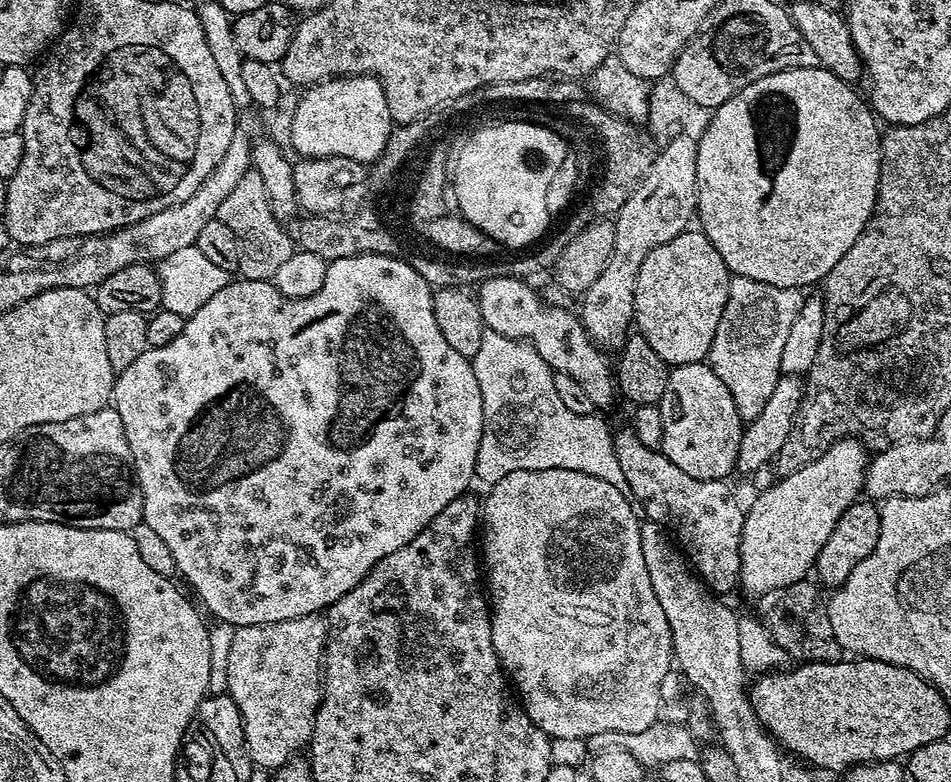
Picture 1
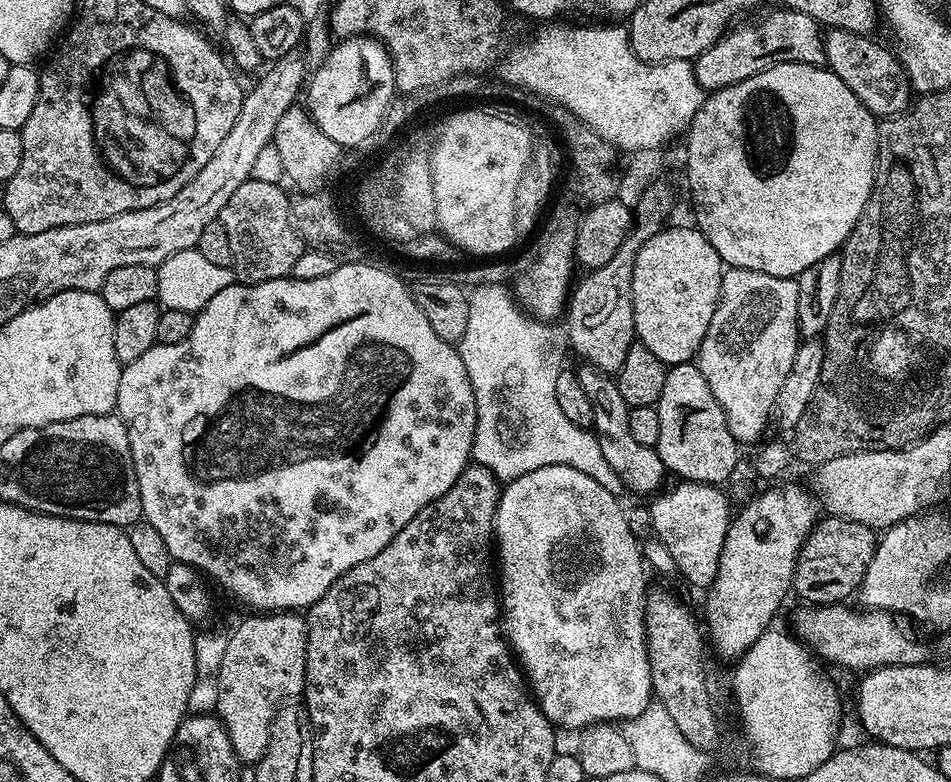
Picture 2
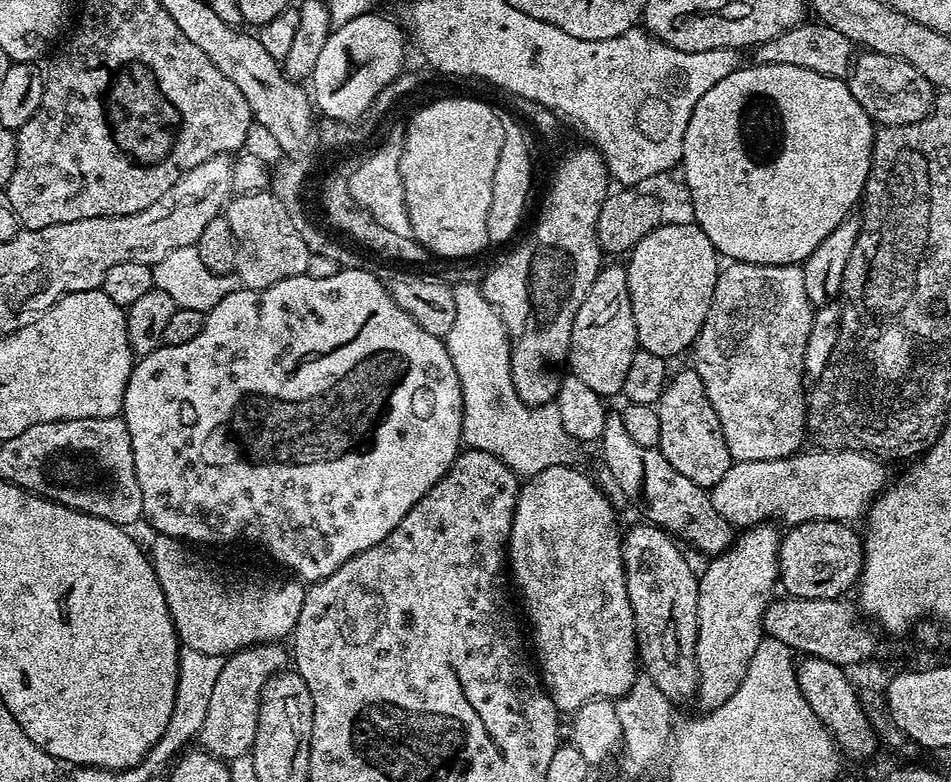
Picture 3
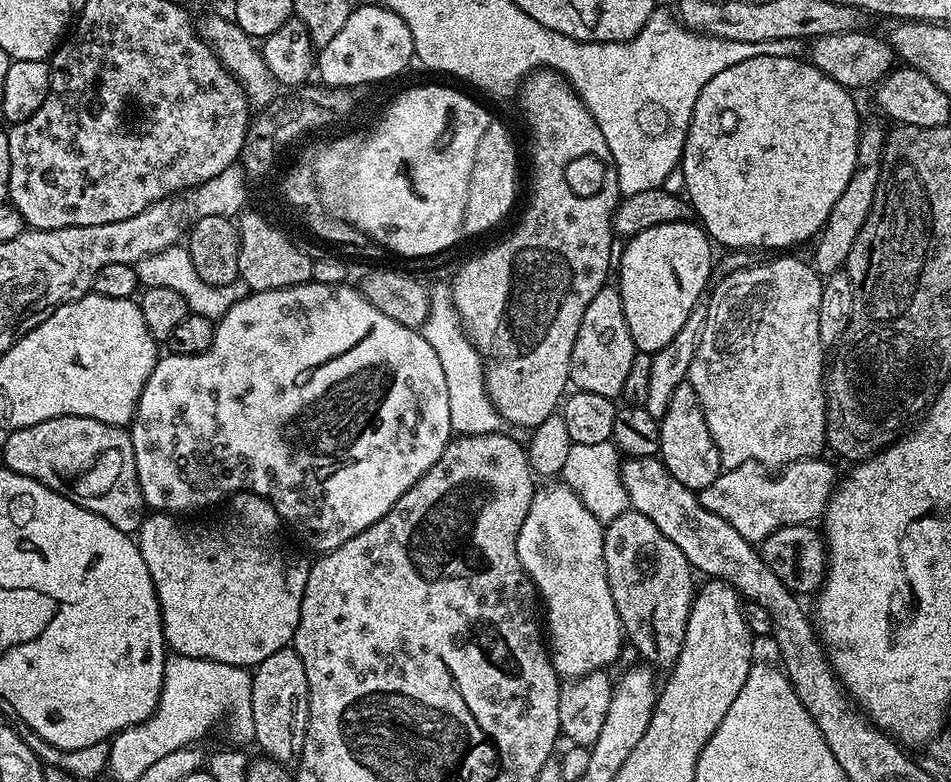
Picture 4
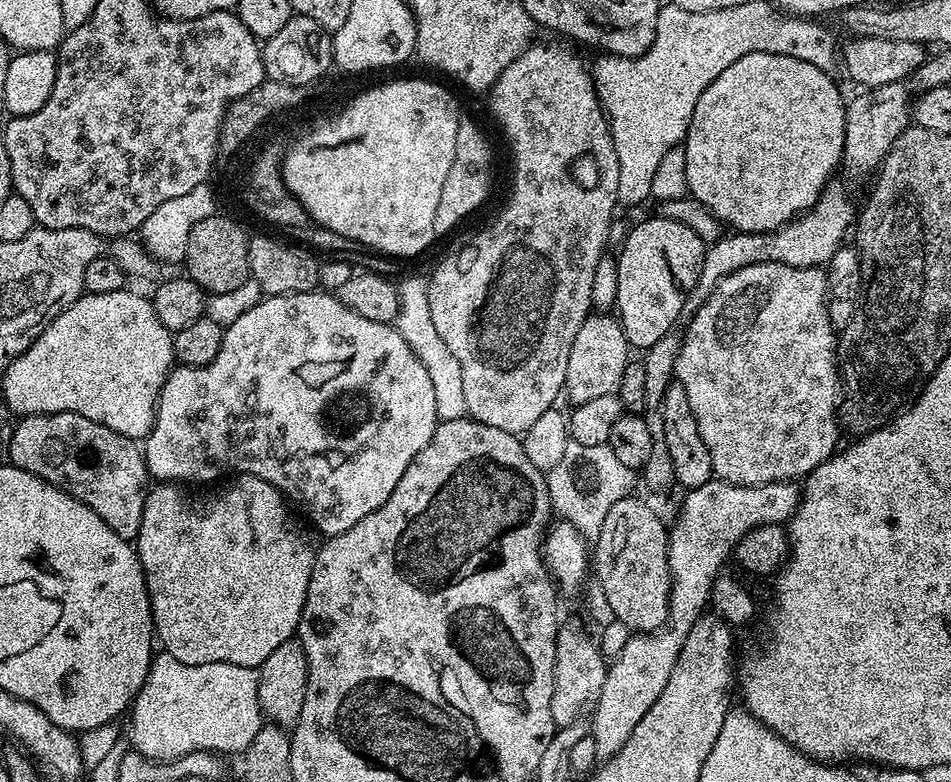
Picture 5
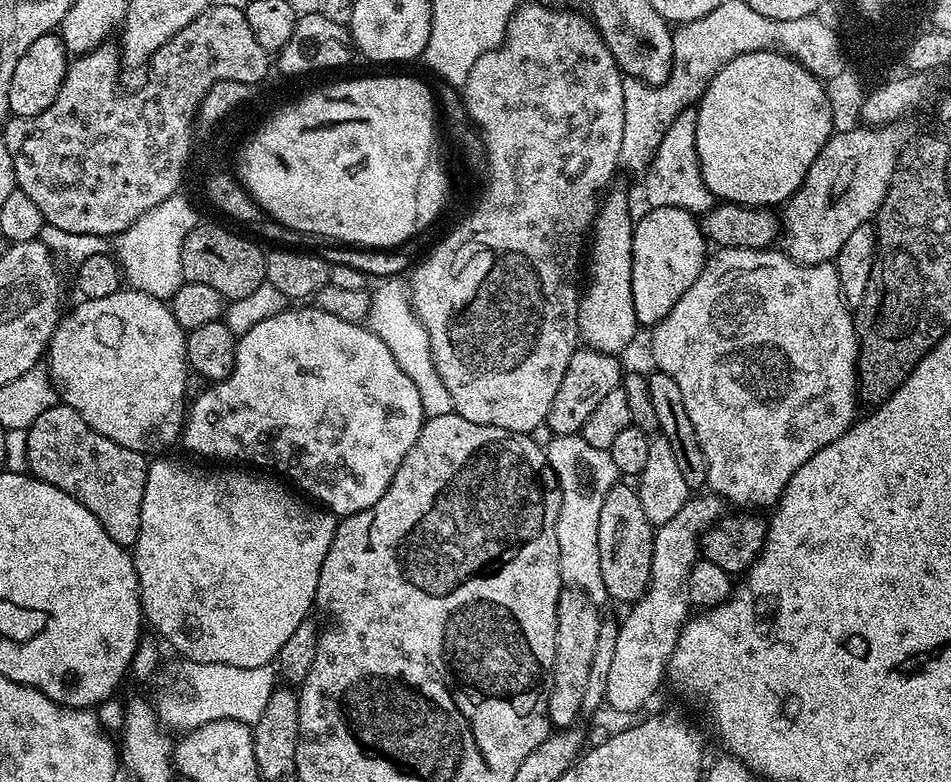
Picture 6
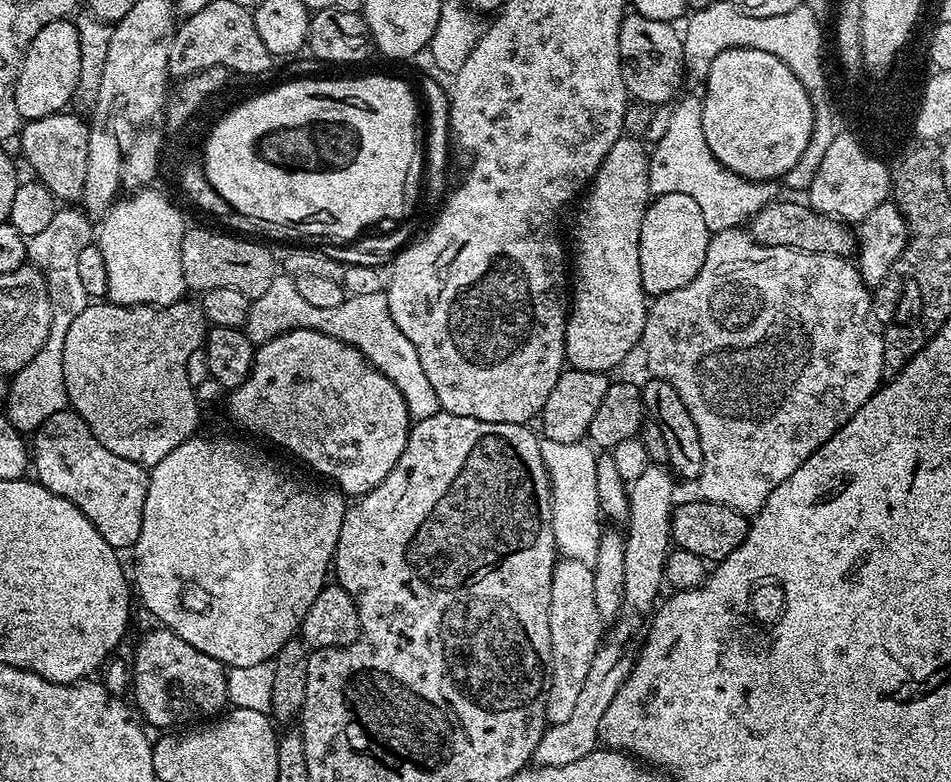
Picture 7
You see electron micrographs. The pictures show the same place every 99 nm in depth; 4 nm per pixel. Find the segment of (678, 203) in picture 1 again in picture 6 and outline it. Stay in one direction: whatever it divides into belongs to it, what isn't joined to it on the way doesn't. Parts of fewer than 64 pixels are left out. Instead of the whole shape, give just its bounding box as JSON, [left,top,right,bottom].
[547,346,622,437]

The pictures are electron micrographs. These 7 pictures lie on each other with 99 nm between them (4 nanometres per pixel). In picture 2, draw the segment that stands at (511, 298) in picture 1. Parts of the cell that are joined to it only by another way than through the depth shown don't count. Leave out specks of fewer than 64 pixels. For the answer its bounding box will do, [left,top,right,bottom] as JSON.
[577,365,666,494]

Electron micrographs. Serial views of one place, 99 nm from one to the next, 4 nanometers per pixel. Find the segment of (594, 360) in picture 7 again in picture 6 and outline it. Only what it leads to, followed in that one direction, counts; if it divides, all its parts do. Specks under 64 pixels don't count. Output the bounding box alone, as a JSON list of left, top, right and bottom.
[578,191,638,354]

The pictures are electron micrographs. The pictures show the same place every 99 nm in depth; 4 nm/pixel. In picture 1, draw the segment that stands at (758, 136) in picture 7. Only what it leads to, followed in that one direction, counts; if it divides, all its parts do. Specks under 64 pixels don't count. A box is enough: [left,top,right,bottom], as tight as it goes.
[696,67,882,289]

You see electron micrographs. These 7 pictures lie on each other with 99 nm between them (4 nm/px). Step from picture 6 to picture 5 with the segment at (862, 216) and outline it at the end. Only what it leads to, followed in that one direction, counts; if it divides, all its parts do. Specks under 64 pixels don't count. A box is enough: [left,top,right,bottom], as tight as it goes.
[683,181,858,317]

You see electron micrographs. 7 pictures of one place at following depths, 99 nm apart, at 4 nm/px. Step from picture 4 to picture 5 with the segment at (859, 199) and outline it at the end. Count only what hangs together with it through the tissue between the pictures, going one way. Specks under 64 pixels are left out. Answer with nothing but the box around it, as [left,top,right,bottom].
[842,80,914,184]

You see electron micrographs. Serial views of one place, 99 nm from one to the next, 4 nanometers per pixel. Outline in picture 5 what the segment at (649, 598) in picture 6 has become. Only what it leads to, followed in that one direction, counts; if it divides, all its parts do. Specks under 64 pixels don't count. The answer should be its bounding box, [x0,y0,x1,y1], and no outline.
[590,478,802,758]

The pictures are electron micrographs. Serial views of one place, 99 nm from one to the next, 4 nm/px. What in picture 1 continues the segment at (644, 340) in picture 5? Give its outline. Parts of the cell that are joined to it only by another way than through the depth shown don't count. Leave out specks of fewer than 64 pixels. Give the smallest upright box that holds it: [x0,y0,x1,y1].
[634,230,730,366]

